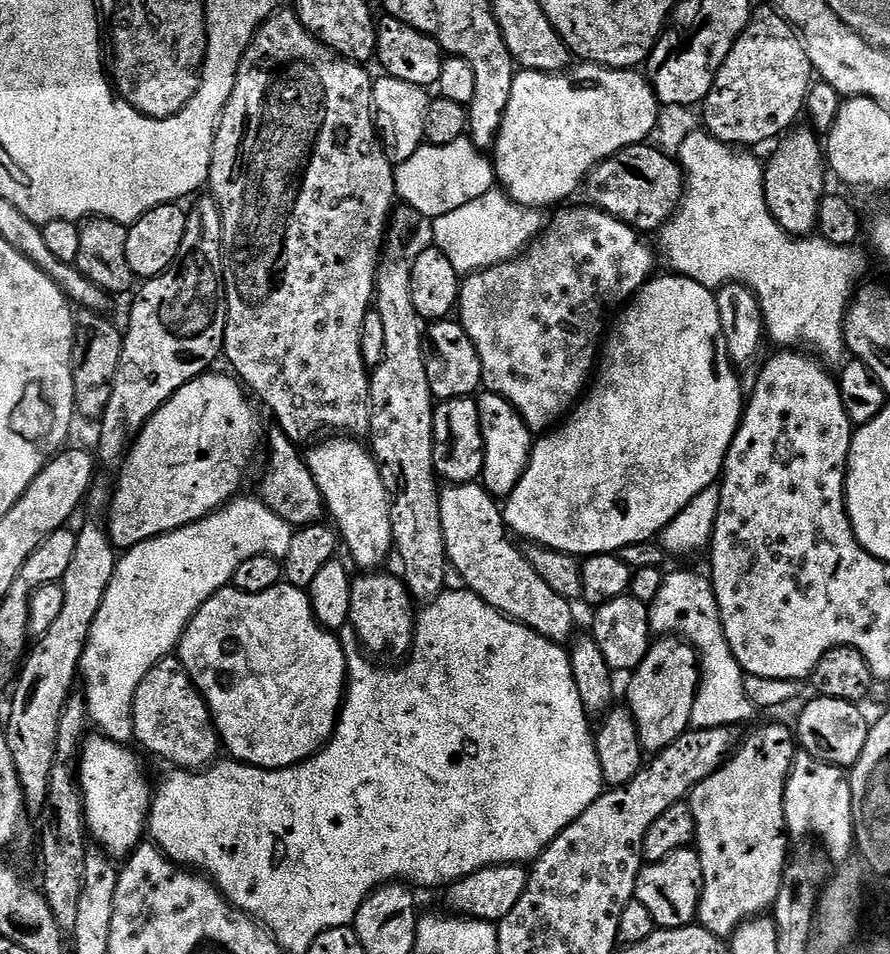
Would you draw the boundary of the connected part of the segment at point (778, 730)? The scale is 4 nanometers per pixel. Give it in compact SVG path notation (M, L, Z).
M764 724L756 728L729 756L717 772L710 774L690 797L690 807L696 823L694 847L702 862L702 898L700 899L699 927L721 938L732 933L754 916L765 915L780 898L784 870L790 859L789 833L784 823L784 795L788 775L796 760L798 740L793 729L784 724Z

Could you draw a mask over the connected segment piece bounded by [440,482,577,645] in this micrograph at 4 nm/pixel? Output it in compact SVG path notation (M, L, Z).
M483 483L448 484L440 493L440 509L448 562L455 575L457 572L464 579L463 587L467 591L478 594L503 616L520 621L558 645L573 639L577 631L576 616L572 613L573 601L550 590L550 586L538 578L523 551L508 541L510 532L501 505Z

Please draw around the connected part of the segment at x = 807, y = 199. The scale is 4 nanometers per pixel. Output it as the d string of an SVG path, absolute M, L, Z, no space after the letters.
M793 127L775 145L776 153L764 164L764 193L768 213L775 218L778 226L782 226L782 230L797 238L811 236L817 231L816 211L826 195L826 152L821 137L811 127L800 127Z

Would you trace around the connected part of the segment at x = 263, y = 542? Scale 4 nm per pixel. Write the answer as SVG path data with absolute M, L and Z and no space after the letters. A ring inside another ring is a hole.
M233 498L214 512L185 528L143 540L127 549L117 559L114 578L106 590L106 598L102 598L102 606L98 610L98 618L94 618L94 626L90 630L90 638L84 647L80 659L79 679L84 682L82 695L88 703L88 718L103 735L111 740L128 742L133 739L132 699L146 674L165 656L177 651L180 637L188 621L197 610L221 588L232 583L232 575L246 562L246 558L255 556L274 556L283 558L286 550L290 550L290 538L293 525L287 524L274 510L270 510L259 498L240 500Z

